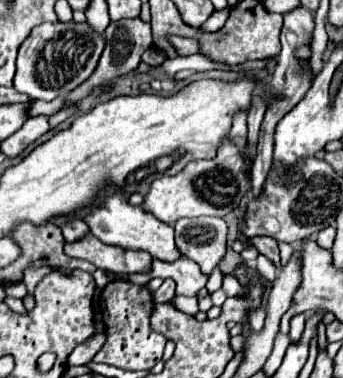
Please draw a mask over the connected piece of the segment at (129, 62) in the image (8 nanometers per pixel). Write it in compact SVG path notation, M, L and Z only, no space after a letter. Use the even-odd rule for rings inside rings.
M131 18L131 20L117 20L117 22L111 22L109 28L105 30L105 50L103 50L103 56L99 60L99 66L95 68L95 72L91 74L91 78L87 82L83 82L79 88L75 88L67 98L69 102L79 102L83 100L85 96L89 96L93 92L93 88L103 88L107 90L113 80L121 74L129 74L133 72L139 62L141 62L141 54L151 46L151 24L143 22L141 18Z

